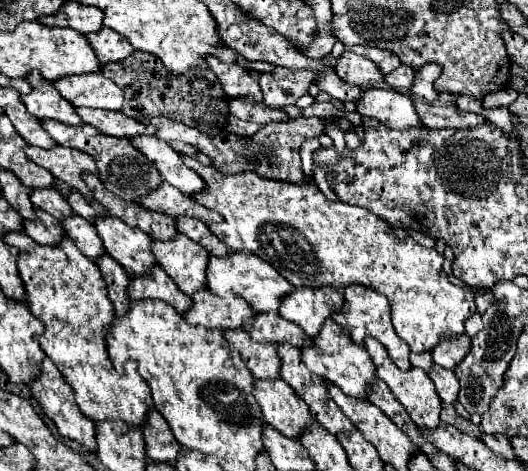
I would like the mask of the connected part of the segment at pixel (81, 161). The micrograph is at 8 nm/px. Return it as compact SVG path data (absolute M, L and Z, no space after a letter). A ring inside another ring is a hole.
M27 146L23 152L27 154L29 160L49 170L55 178L67 182L71 188L77 188L85 198L93 198L91 190L81 178L83 172L97 174L97 166L89 154L65 146L53 146L49 150L39 146Z

